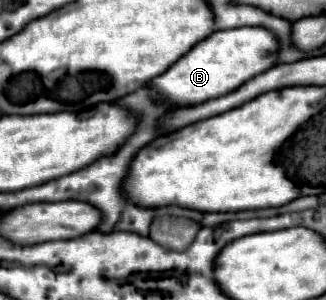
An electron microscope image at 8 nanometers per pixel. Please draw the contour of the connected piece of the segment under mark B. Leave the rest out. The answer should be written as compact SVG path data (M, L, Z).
M239 27L215 31L213 37L197 43L187 55L183 55L173 67L169 67L161 77L149 81L157 101L171 105L199 105L211 97L223 97L233 89L239 89L241 83L255 77L255 73L265 73L277 65L279 41L277 35L263 27Z

